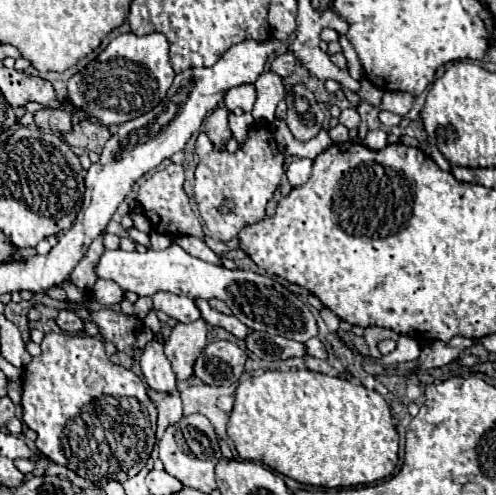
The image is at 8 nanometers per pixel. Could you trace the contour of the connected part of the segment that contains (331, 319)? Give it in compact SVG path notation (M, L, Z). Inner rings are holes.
M328 308L320 310L320 316L322 316L328 330L330 330L332 334L336 334L339 330L340 318L338 318L332 310L328 310Z

